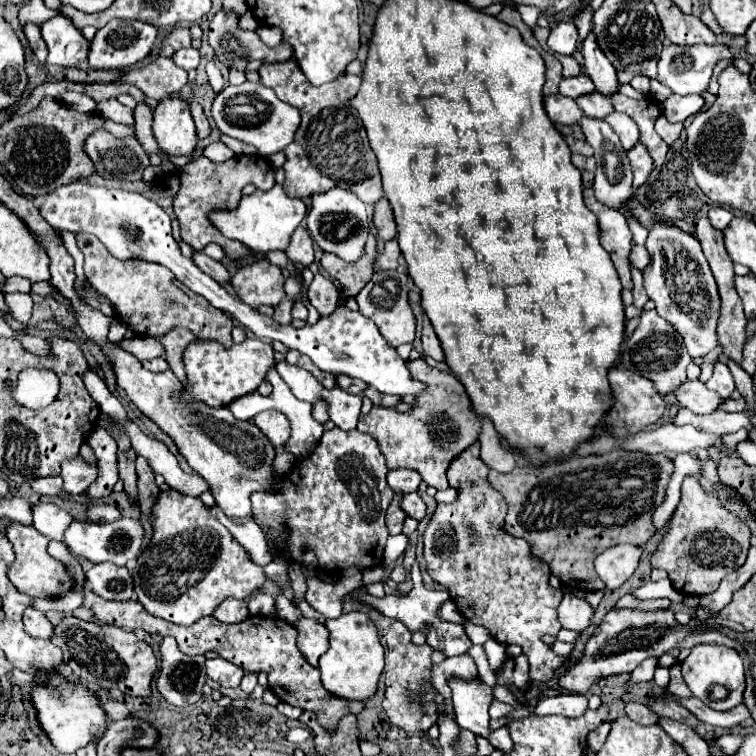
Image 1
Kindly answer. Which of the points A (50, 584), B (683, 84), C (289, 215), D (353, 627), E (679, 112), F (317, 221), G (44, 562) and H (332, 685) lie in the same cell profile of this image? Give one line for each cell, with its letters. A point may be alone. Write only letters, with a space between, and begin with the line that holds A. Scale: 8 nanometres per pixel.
A G
B
C
D H
E
F

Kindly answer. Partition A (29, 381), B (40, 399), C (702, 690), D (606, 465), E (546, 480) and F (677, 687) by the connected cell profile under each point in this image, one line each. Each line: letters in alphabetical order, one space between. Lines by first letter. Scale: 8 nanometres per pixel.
A B
C
D E
F

